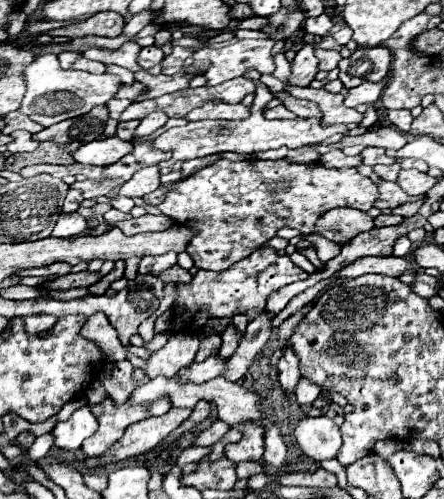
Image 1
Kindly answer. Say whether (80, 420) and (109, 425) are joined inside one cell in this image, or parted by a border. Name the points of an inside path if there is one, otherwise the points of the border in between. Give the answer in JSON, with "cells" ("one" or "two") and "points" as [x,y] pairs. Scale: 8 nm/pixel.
{"cells":"two","points":[[81,449],[82,444],[97,432],[99,426],[96,417],[94,416],[94,414],[92,414],[91,407]]}

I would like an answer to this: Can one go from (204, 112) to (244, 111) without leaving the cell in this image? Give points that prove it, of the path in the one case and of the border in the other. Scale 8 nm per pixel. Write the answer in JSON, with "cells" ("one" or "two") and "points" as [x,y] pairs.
{"cells":"one","points":[[224,108]]}

